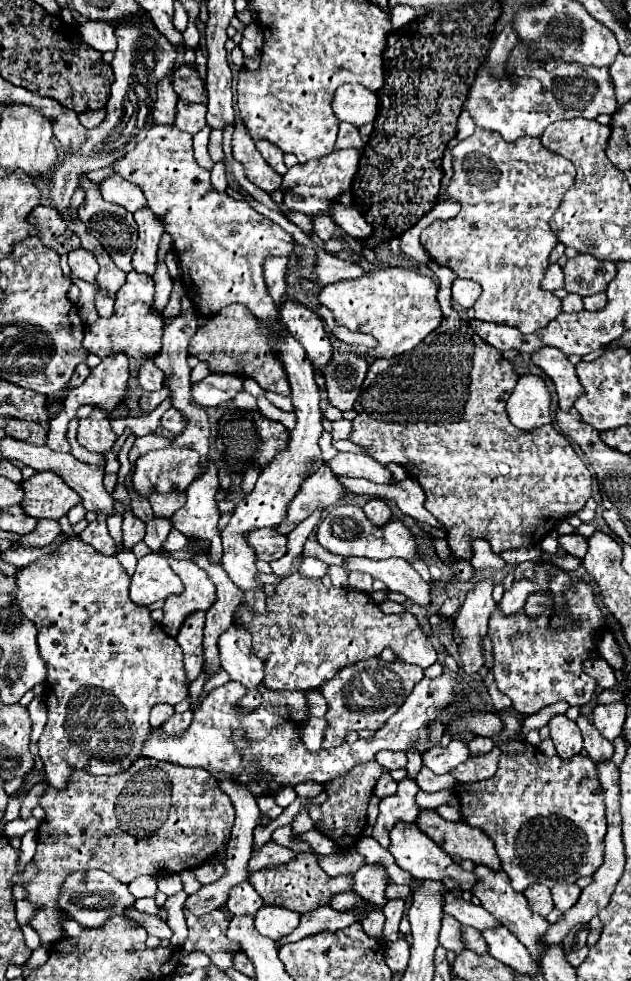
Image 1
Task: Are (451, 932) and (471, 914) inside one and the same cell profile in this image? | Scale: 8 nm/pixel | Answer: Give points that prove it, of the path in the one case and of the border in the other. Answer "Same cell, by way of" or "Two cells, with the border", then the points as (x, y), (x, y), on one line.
Two cells, with the border (444, 913), (449, 913), (453, 918), (458, 919), (458, 921), (460, 921), (460, 923), (463, 926)

